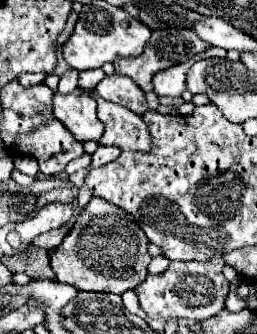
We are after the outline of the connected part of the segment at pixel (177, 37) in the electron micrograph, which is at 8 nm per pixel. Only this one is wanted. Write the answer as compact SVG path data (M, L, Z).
M158 29L152 33L150 41L144 47L144 53L138 57L118 57L114 59L114 71L118 75L126 75L130 77L144 93L152 91L152 77L172 65L178 65L190 57L194 57L196 53L202 53L208 47L208 43L204 43L202 39L198 39L192 31L188 29Z

